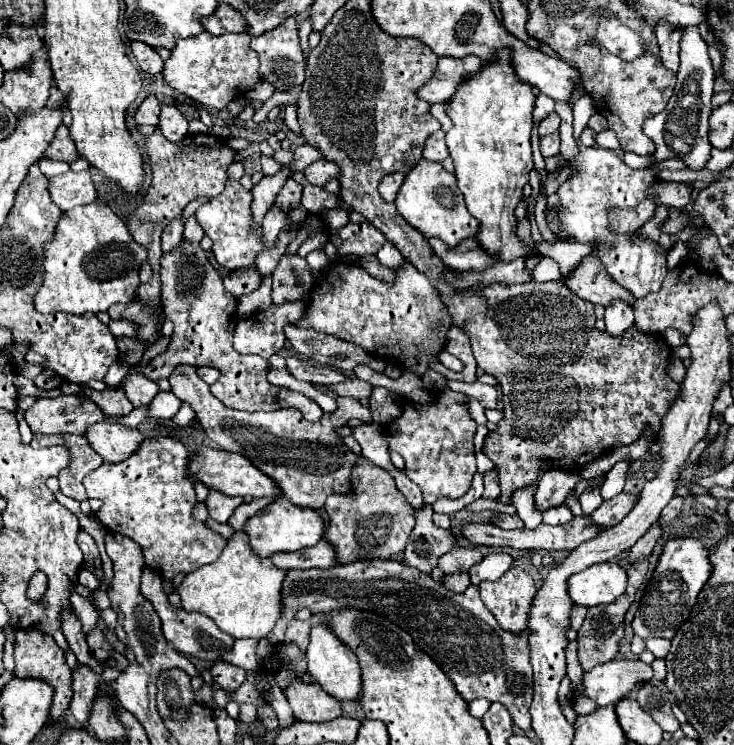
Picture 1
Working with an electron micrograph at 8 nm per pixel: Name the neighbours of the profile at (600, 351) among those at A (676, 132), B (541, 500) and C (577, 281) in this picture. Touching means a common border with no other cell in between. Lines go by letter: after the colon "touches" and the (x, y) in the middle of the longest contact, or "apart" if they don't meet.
A: apart
B: touches (556, 469)
C: touches (577, 294)

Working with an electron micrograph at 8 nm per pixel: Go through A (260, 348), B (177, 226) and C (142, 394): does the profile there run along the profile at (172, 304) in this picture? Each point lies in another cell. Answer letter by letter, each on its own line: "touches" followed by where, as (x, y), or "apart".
A: touches (240, 352)
B: touches (174, 246)
C: touches (146, 378)

